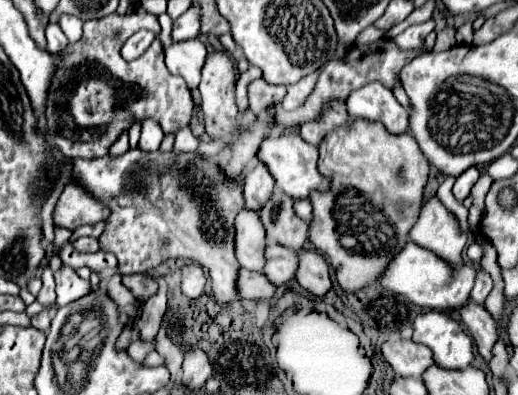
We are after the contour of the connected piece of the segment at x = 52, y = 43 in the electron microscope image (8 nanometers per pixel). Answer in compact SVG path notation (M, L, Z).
M56 23L54 25L48 25L46 27L46 49L50 53L60 53L60 51L66 49L66 45L68 45L68 39L62 33L60 25L56 25Z

